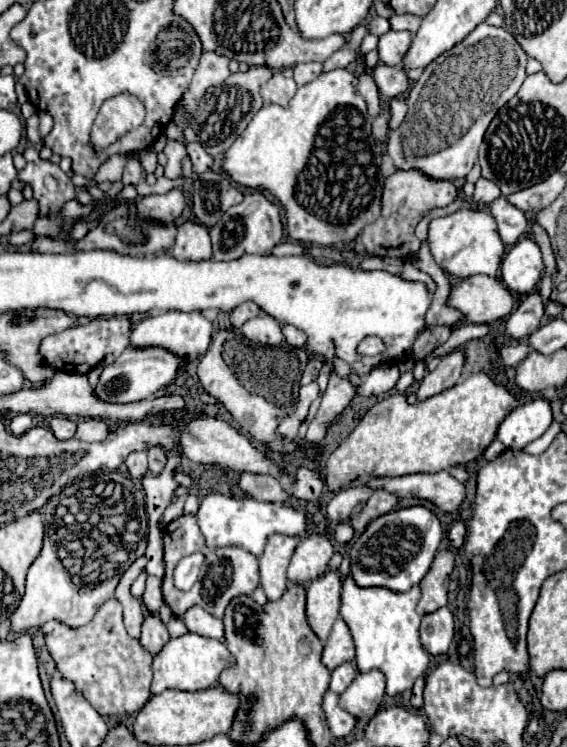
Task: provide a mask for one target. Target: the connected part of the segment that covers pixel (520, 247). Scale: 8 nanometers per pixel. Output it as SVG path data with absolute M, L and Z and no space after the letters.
M522 237L520 241L516 241L516 245L512 245L506 253L500 271L504 283L514 293L530 293L540 281L540 275L544 273L542 251L538 243L530 237Z

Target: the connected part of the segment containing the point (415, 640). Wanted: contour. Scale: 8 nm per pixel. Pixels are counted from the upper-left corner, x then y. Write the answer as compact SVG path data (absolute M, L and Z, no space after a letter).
M348 573L344 583L342 583L342 595L340 595L340 615L350 627L350 633L354 637L356 645L356 665L358 671L370 671L370 669L380 669L386 675L386 693L388 695L398 695L406 689L412 689L414 681L422 677L428 671L430 657L426 649L420 643L420 615L416 613L416 605L420 599L420 587L414 585L412 589L404 593L396 593L388 587L360 587L352 581L352 575Z

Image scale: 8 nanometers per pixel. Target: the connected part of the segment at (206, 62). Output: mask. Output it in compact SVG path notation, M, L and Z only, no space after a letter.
M208 51L202 53L200 65L198 65L198 69L194 73L194 79L192 79L192 85L188 87L188 91L182 97L188 113L192 115L188 123L194 121L194 117L198 113L196 105L198 105L200 97L204 95L204 91L210 85L224 83L224 79L228 79L228 75L230 75L230 69L228 69L228 59L226 57L220 57L218 53L208 53Z

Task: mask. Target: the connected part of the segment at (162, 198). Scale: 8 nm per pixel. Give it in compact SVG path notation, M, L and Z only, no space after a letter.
M172 189L164 195L148 195L140 199L140 215L148 215L156 221L176 221L186 207L186 199L180 189Z

